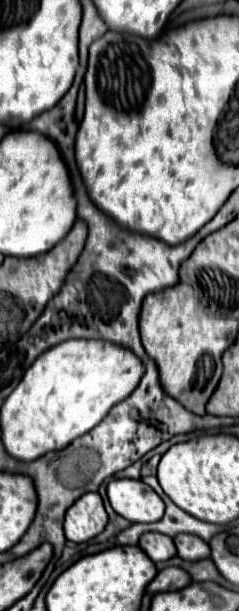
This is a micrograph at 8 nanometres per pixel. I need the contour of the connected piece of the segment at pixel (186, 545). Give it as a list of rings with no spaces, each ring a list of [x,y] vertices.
[[[178,534],[174,536],[174,544],[178,548],[178,556],[184,560],[210,558],[210,546],[194,534]]]

